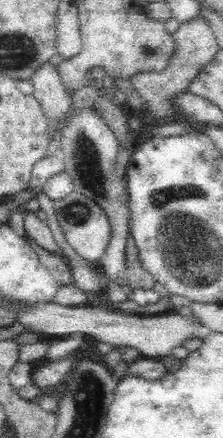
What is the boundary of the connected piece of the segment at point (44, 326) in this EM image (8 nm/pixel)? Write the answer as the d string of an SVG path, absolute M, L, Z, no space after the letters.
M55 302L40 305L37 309L22 317L23 326L35 333L69 335L81 332L95 337L99 342L107 342L113 347L130 346L141 352L142 358L158 359L180 346L180 338L202 332L201 327L191 318L182 317L178 313L157 316L141 316L137 314L109 312L96 307L63 307Z

